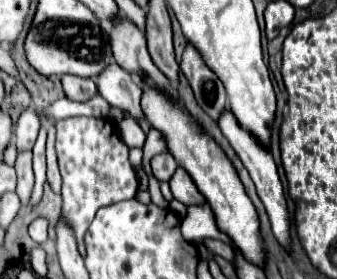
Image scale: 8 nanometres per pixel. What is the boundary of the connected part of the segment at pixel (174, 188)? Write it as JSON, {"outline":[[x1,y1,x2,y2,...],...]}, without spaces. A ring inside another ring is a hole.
{"outline":[[177,168,177,172,169,180,169,186,171,186,171,192,173,192,175,200,183,202,185,206,207,204,207,200,203,198,203,194,197,190,195,182,189,178,189,174,183,168]]}

